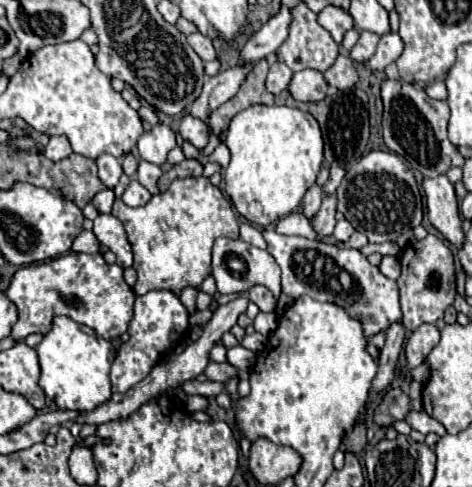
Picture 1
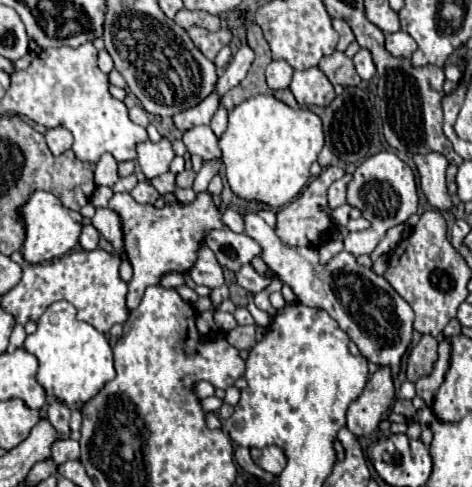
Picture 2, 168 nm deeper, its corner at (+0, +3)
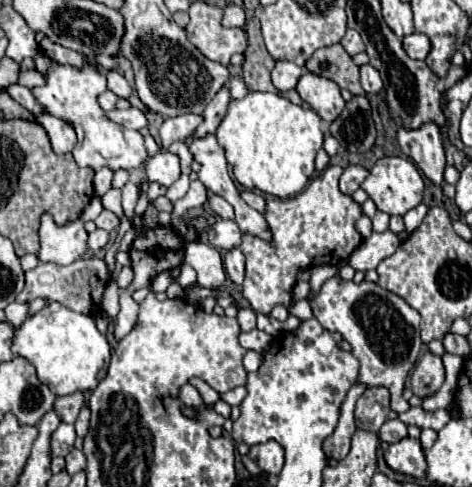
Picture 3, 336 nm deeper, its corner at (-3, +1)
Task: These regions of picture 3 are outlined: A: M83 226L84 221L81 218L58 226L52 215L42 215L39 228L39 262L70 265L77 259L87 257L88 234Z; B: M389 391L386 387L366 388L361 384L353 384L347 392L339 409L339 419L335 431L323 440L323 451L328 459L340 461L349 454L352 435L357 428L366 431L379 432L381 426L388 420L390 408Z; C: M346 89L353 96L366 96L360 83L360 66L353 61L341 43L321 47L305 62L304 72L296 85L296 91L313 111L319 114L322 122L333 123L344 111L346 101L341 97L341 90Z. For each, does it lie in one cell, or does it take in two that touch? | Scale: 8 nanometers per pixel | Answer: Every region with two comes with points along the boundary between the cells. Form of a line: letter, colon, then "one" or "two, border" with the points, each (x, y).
A: one
B: two, border (366, 388), (355, 402), (353, 410), (355, 424), (358, 427)
C: two, border (304, 70), (306, 69), (332, 80), (340, 90)

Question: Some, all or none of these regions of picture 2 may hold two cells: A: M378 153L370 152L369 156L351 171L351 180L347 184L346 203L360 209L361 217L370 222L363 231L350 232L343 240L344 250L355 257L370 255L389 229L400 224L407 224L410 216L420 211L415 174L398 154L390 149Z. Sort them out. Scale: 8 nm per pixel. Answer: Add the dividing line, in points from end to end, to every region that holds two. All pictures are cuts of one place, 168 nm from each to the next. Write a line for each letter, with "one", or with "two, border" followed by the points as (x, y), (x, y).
A: one

